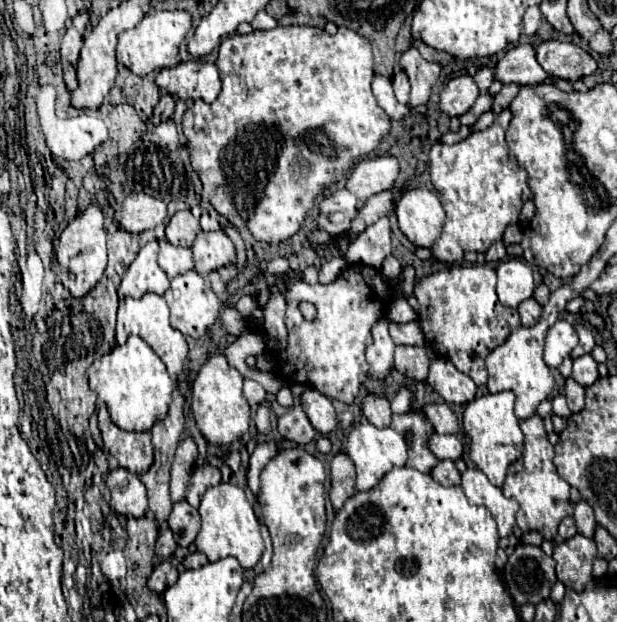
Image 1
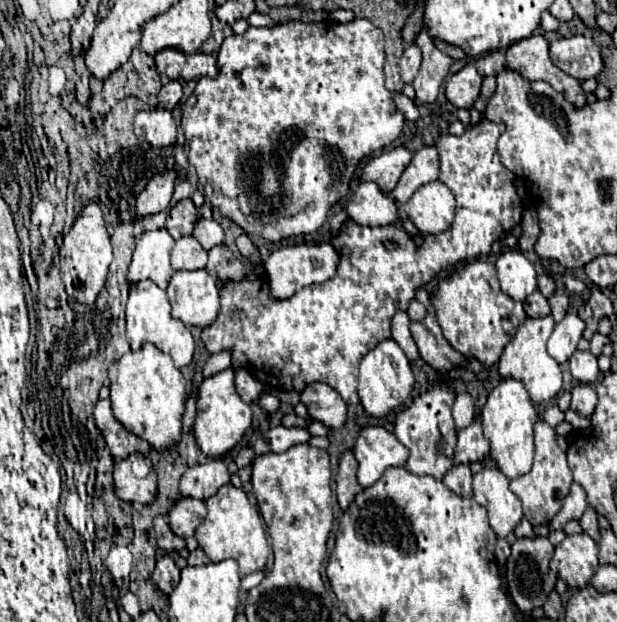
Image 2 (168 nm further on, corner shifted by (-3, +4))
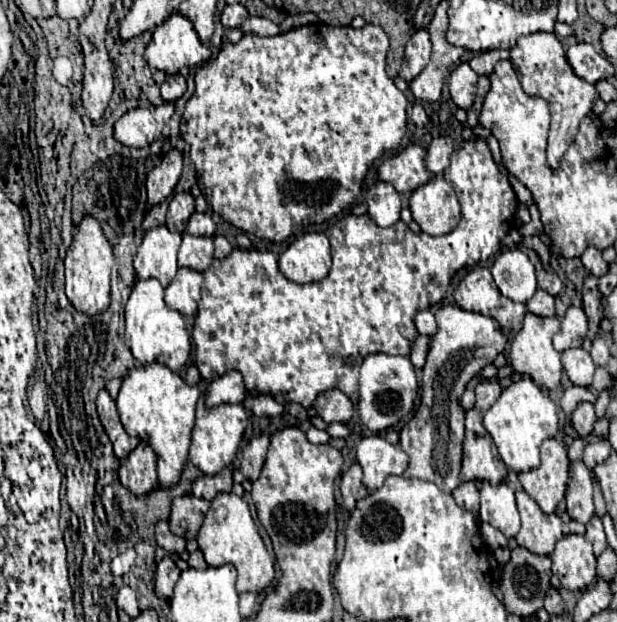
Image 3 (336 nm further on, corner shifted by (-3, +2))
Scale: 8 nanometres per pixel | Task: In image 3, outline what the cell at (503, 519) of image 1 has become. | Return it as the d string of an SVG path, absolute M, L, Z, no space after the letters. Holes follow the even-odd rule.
M483 482L481 486L481 522L489 522L493 528L503 532L507 538L513 538L519 532L519 512L515 504L515 492L507 484L491 486Z

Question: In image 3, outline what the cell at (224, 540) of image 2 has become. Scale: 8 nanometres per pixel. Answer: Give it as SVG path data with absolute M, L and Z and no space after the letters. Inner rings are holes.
M233 492L217 494L211 502L209 512L205 514L205 522L197 534L197 544L201 552L205 554L205 560L209 566L223 566L233 564L237 568L237 592L263 592L271 586L275 580L275 560L267 552L257 526L251 518L247 502L243 502Z

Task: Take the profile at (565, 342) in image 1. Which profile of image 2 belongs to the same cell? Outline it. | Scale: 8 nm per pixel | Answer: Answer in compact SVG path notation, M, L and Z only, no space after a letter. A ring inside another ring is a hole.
M567 314L559 324L555 324L553 334L547 342L547 352L559 364L565 364L577 350L577 342L581 340L583 330L585 330L583 320L577 314Z

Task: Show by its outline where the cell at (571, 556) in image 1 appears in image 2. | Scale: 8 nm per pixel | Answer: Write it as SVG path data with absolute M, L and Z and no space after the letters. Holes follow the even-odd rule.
M585 532L565 536L565 540L555 548L551 568L557 570L559 578L565 580L569 588L585 588L599 568L595 540Z

